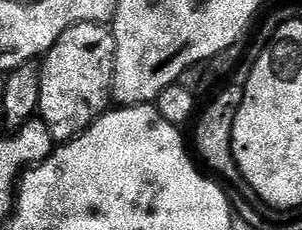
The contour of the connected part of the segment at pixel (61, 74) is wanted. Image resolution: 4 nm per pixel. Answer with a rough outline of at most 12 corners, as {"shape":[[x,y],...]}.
{"shape":[[109,26],[68,29],[41,60],[38,115],[55,144],[111,106]]}

